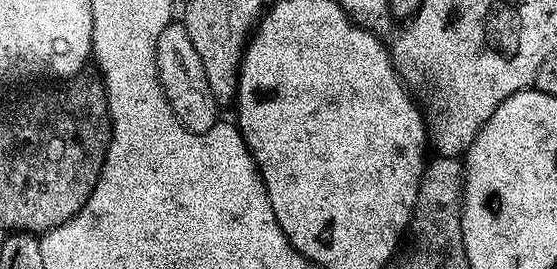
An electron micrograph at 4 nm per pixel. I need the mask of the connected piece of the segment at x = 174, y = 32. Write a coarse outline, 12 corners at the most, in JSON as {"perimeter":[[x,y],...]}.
{"perimeter":[[174,20],[157,38],[157,75],[178,120],[217,125],[201,54]]}

